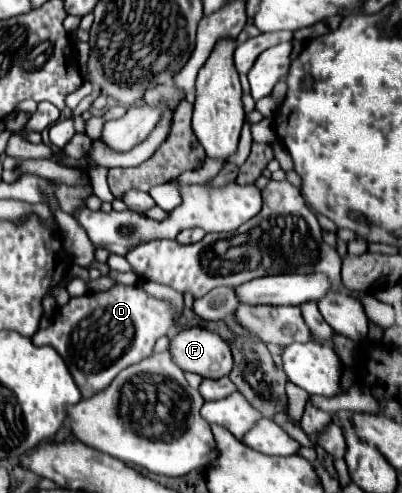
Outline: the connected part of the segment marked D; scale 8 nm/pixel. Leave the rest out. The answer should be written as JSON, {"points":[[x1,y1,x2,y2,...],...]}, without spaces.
{"points":[[136,284,134,286,112,286,106,292,88,292,80,298,70,298,70,302,58,310,54,324,38,330,32,336,32,342,36,346,52,346,64,358,76,386,80,388,80,394,84,398,90,398,96,392,104,390,106,384,110,384,120,370,148,358,152,354,154,342,158,338,166,336,170,332,170,328,174,328,174,320,176,320,176,310,170,302,158,300,158,298,146,294]]}

